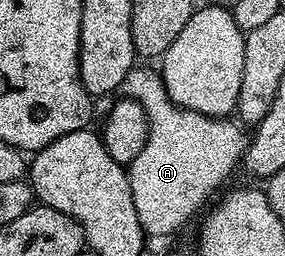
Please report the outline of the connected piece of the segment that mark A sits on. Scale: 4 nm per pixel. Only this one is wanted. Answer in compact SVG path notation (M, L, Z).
M142 65L132 67L121 91L126 98L139 103L147 114L147 140L129 164L137 217L147 235L174 236L178 227L185 226L208 206L207 198L234 173L235 167L237 171L247 149L248 136L243 136L244 128L230 118L214 119L178 107L169 97L158 70L150 71Z

